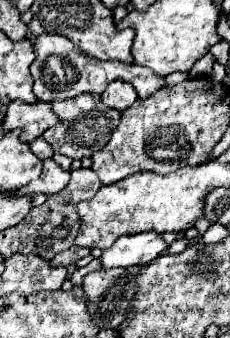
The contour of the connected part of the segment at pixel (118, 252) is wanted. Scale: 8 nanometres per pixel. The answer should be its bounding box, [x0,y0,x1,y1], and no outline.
[100,233,168,269]

